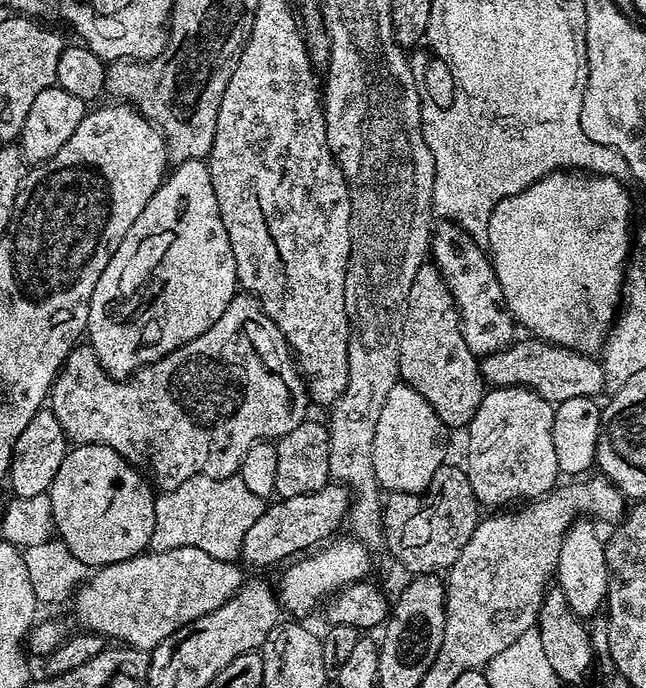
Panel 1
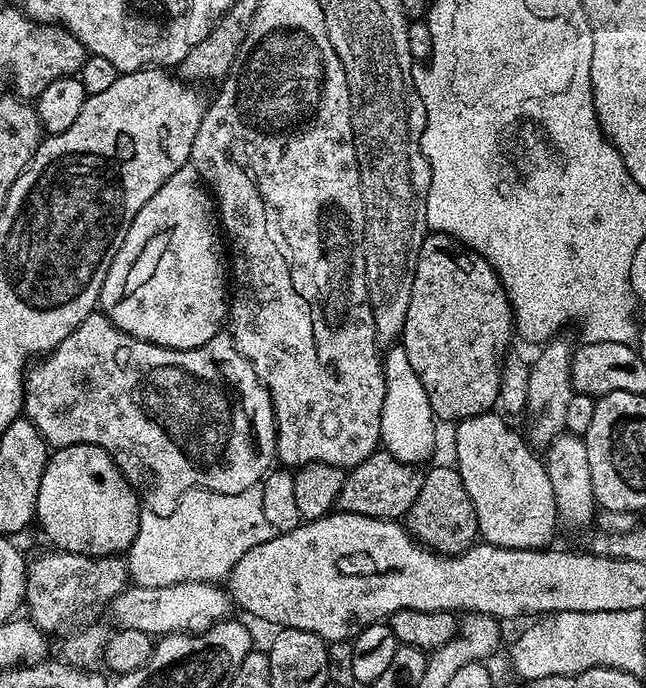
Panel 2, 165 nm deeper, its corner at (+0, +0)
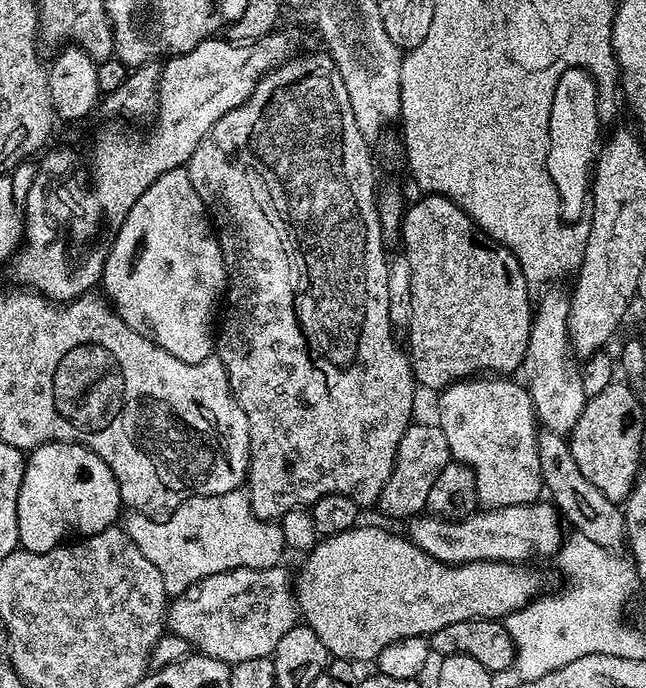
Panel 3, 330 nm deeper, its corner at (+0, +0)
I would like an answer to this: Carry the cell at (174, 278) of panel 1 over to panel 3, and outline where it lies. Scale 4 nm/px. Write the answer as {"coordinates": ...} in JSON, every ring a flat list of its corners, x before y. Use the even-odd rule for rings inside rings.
{"coordinates":[[187,167,175,168,166,174,162,174,162,178,155,180,150,186,150,190,146,190,146,194,142,194,142,198,138,198,138,202,134,202,134,210,130,210,130,214,126,214,126,222,122,222,122,230,118,230,118,238,110,250,102,277,102,288,105,288,103,291,106,293,107,299,126,322,126,326,130,326,138,334,145,336,147,340,153,340,159,348,174,354,174,358,178,358,182,362,197,364,205,360,207,356,213,355,214,320,212,324,212,315,215,312,217,315,218,305,225,295,227,283,228,269,224,266,224,255,220,249,220,237,210,219,208,207,202,202,202,198,198,198,198,190,194,190,194,182,190,182]]}

